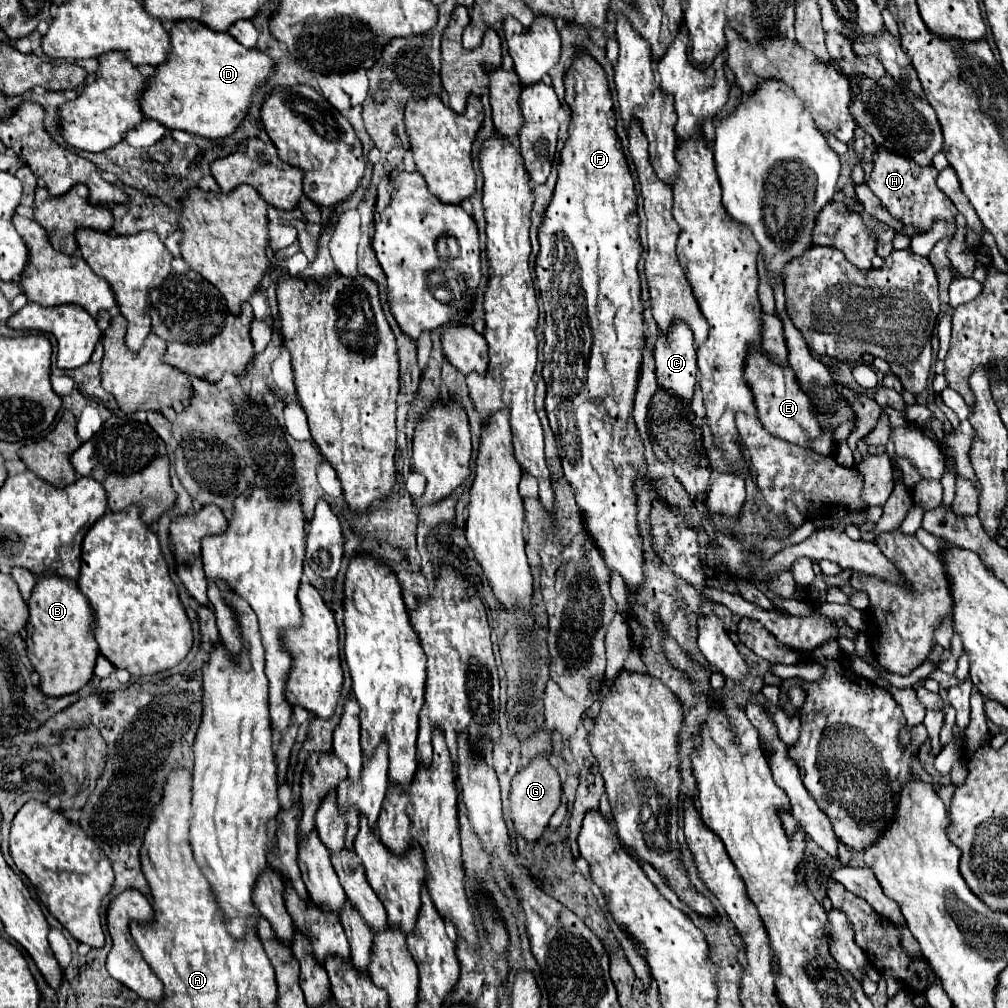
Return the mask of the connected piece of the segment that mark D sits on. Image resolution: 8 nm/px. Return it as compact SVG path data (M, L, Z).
M195 20L177 22L169 34L173 46L171 58L163 66L157 66L157 74L149 78L149 88L143 90L143 112L147 112L147 118L157 120L171 130L185 130L209 140L231 136L249 114L253 96L265 86L267 76L275 68L275 60L259 50L245 48L229 32L219 34Z

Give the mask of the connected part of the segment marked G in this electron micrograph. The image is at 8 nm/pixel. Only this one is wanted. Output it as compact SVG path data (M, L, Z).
M547 756L533 758L525 770L515 774L511 782L511 792L509 792L509 816L515 826L515 832L527 844L535 844L541 838L543 830L547 828L549 818L559 806L559 798L561 798L561 780L555 768L549 764Z

